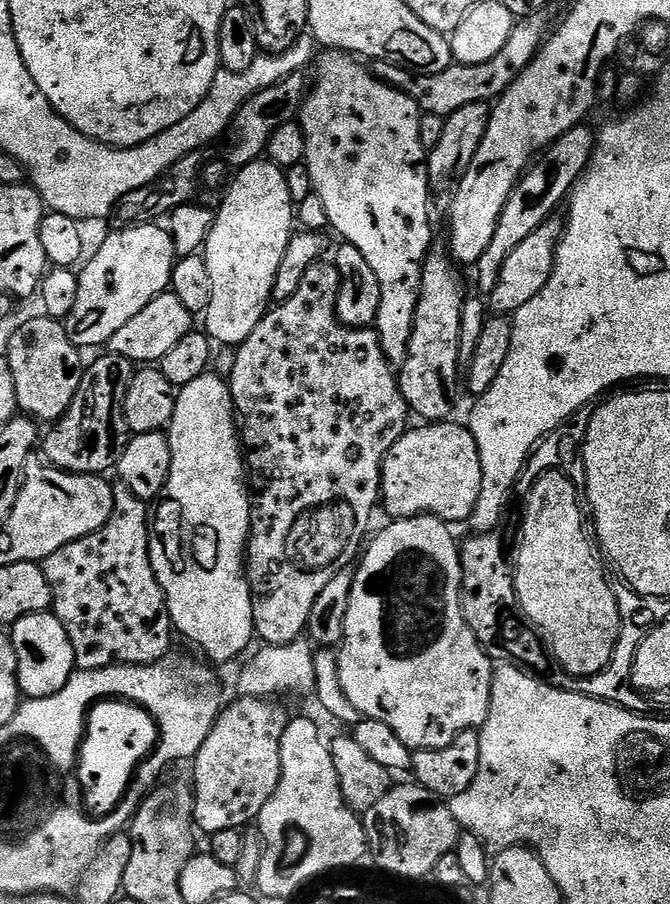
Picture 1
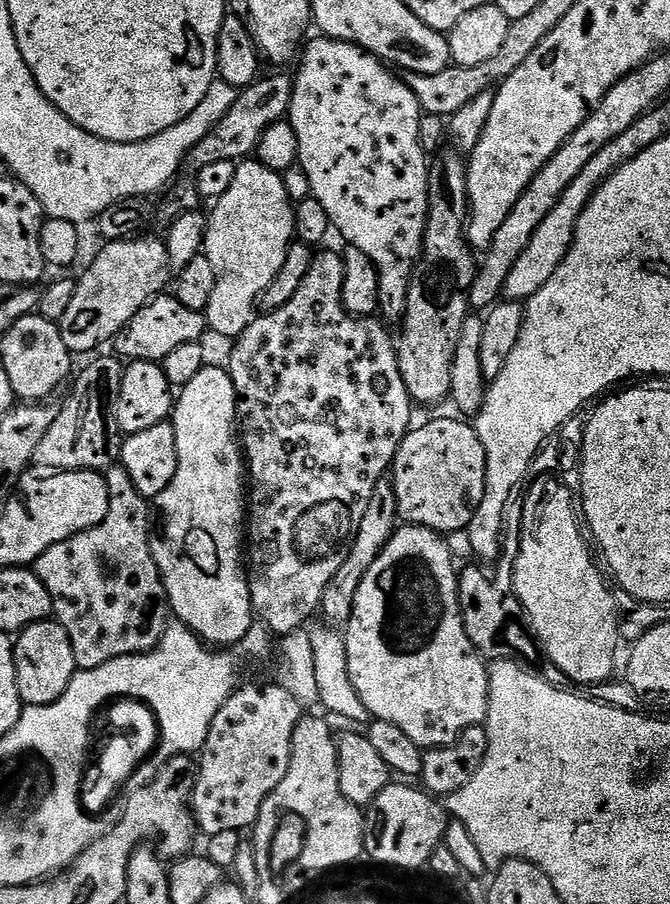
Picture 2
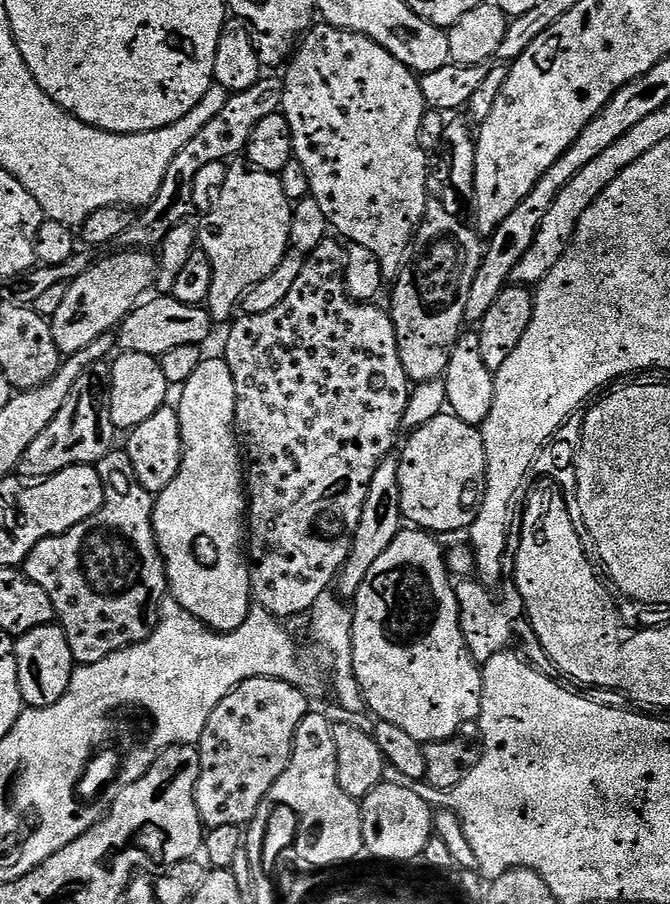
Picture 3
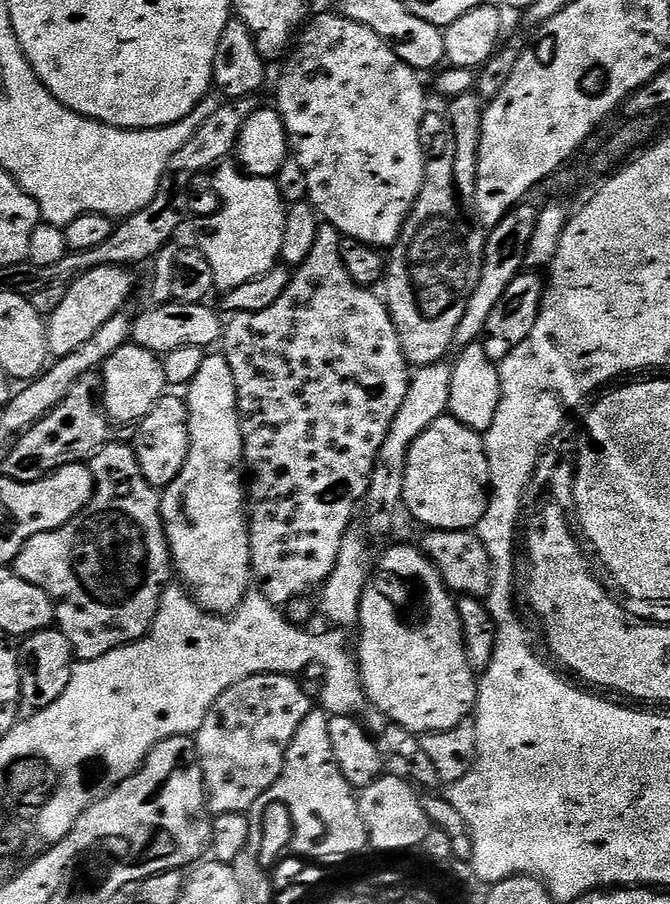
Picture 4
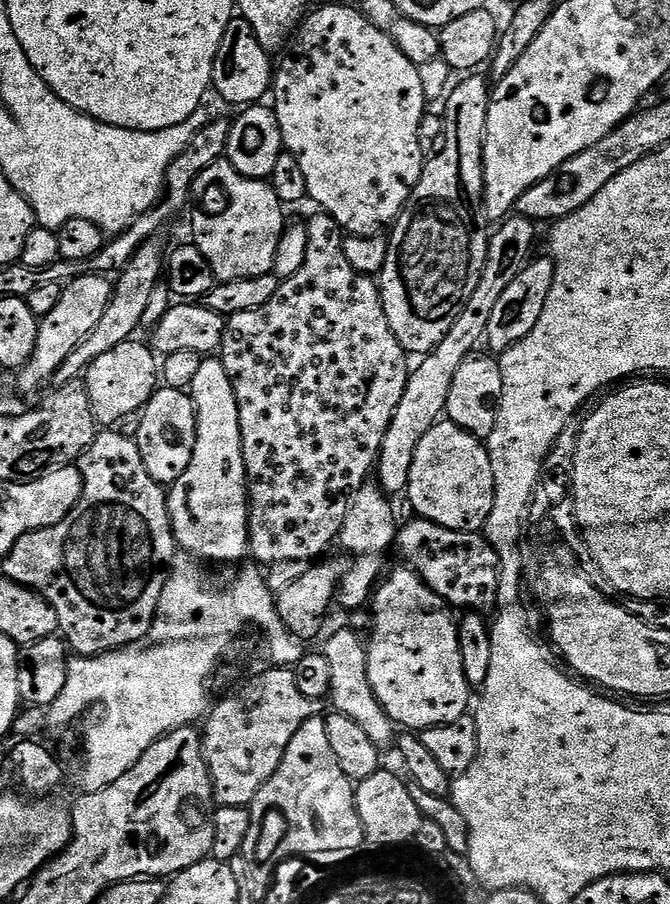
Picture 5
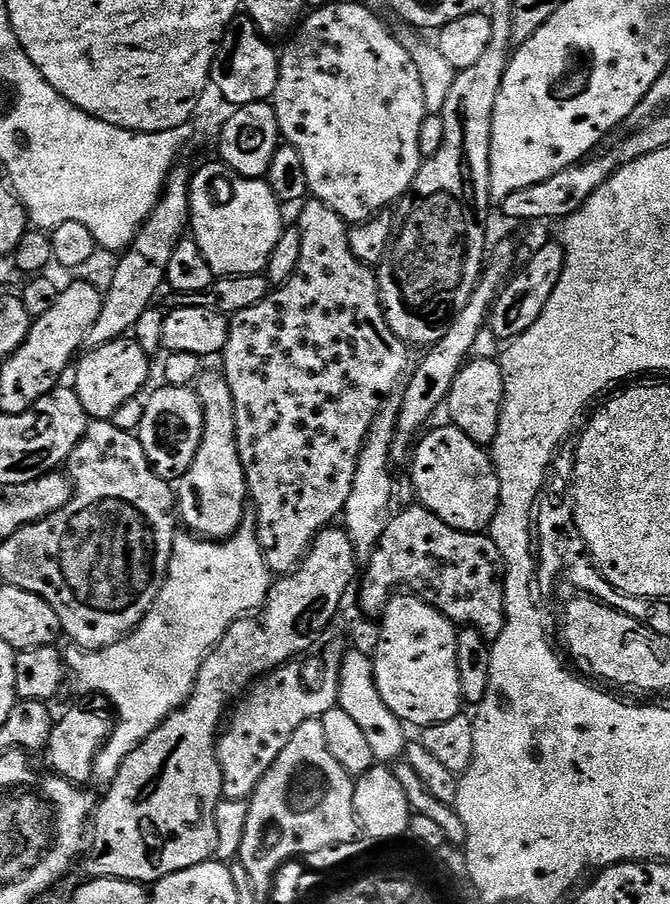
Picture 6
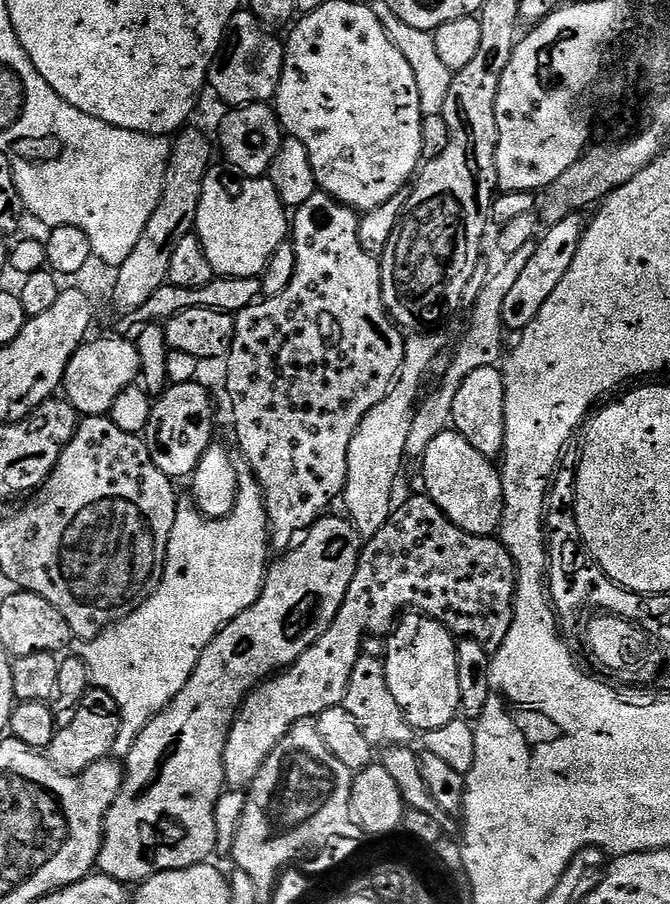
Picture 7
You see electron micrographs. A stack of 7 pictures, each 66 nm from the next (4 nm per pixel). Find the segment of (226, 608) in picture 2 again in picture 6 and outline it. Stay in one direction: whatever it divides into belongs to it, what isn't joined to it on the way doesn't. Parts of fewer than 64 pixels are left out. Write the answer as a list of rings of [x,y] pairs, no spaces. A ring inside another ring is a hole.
[[[201,371],[194,390],[204,411],[204,437],[188,473],[175,485],[178,520],[189,533],[206,540],[221,541],[233,536],[245,523],[244,504],[249,503],[248,482],[236,449],[234,398],[223,371]]]

